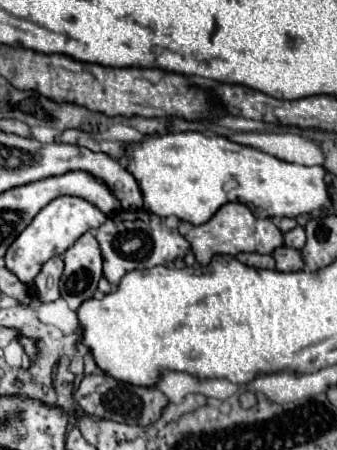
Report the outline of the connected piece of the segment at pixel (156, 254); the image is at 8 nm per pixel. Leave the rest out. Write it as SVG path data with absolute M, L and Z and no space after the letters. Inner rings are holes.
M117 211L107 217L107 221L97 229L97 241L101 245L103 275L109 283L117 285L123 273L135 269L149 269L155 265L173 265L173 259L183 259L189 251L189 243L179 235L177 229L169 229L163 217L151 211Z

